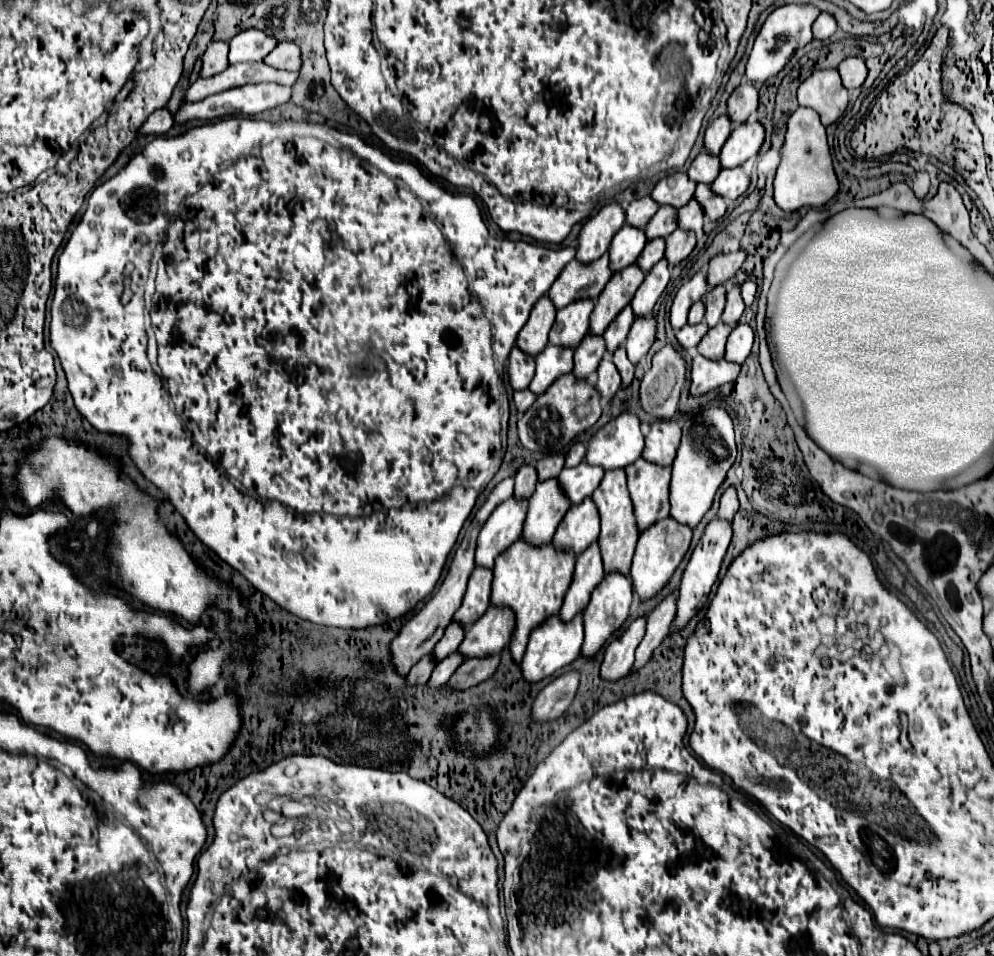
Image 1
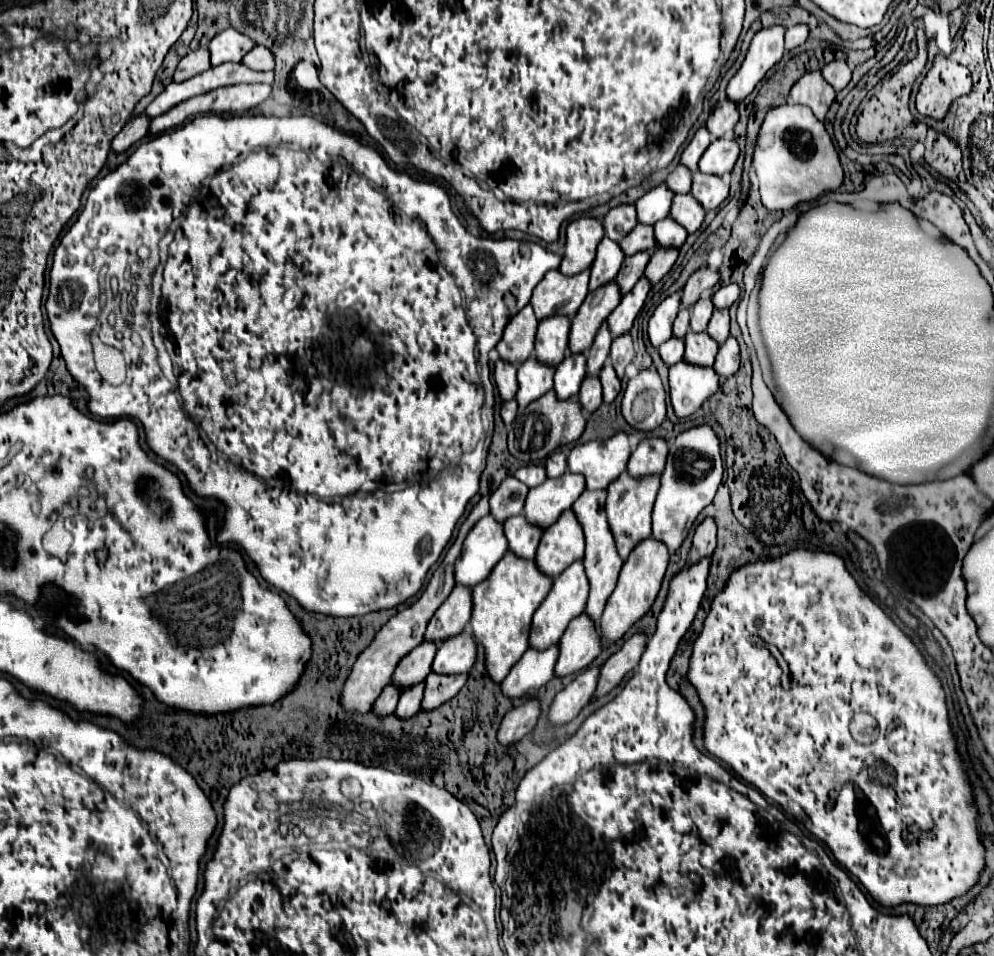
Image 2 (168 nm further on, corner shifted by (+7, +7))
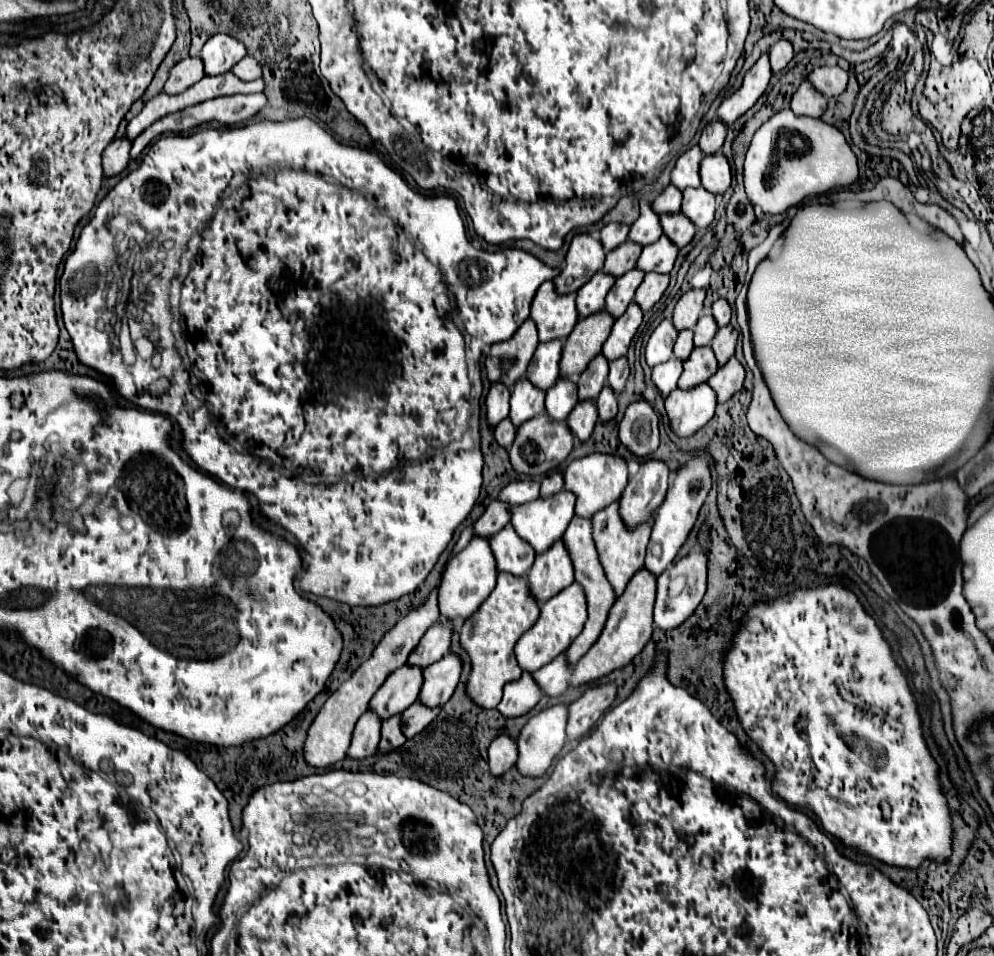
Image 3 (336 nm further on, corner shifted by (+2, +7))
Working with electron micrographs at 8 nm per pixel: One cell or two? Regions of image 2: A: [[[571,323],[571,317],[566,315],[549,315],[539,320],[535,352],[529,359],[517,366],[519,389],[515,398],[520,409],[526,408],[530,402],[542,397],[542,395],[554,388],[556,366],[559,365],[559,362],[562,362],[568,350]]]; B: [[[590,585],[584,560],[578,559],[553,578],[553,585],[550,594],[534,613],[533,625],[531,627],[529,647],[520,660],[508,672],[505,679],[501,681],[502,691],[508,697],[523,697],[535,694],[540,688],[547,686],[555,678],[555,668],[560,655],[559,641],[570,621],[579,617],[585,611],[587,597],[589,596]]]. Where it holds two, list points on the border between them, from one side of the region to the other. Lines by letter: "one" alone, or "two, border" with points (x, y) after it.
A: two, border (534, 353), (539, 360), (541, 359), (555, 366)
B: two, border (558, 644), (553, 643), (541, 648), (529, 646)

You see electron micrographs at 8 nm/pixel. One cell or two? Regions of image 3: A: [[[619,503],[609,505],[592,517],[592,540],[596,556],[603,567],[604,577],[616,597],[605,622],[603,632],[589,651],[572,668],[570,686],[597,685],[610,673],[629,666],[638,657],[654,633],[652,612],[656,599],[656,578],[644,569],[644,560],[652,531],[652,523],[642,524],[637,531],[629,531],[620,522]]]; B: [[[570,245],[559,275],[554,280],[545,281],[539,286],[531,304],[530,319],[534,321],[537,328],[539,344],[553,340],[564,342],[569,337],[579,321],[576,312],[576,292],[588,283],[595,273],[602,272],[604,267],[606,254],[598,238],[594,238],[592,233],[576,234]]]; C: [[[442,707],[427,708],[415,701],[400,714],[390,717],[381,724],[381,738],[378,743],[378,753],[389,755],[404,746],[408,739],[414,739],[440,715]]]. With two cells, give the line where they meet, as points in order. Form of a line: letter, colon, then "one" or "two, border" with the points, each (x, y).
A: two, border (643, 569), (641, 568), (628, 581), (623, 592), (616, 598)
B: two, border (552, 281), (553, 289), (558, 294), (575, 293)
C: two, border (400, 714), (401, 732), (407, 740)

